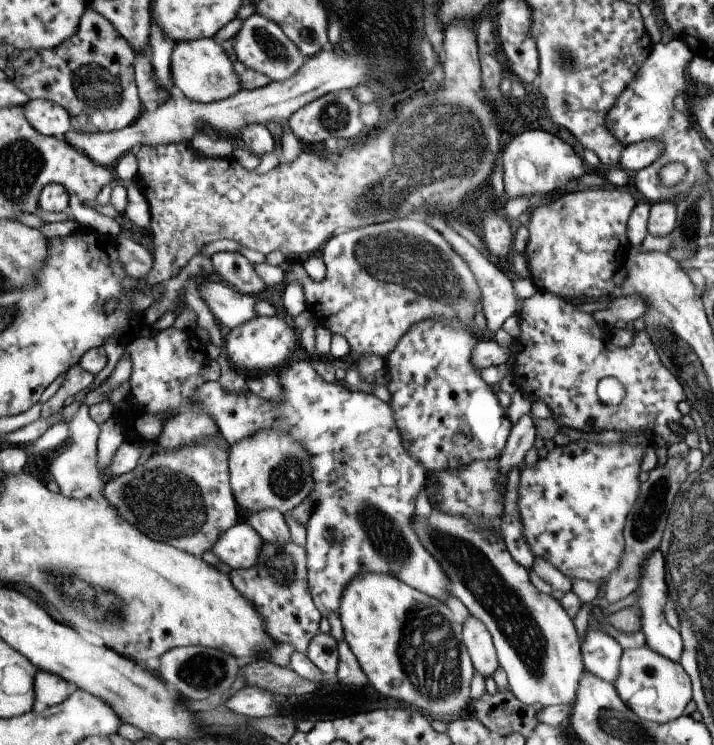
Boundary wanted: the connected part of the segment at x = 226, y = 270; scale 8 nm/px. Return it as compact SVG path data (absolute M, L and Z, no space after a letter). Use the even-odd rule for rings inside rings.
M219 252L213 256L214 278L222 280L243 294L255 296L267 286L257 276L254 265L239 252Z

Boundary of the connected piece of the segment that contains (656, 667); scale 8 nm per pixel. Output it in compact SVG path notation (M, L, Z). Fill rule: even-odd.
M643 645L623 649L621 668L614 682L615 692L625 706L641 720L666 723L683 715L687 702L692 700L689 677L678 662L673 662Z

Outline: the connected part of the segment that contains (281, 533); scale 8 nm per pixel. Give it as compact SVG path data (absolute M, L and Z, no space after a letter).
M263 510L259 514L255 512L242 513L243 519L261 534L266 542L284 546L291 538L289 526L285 522L285 516L279 510Z

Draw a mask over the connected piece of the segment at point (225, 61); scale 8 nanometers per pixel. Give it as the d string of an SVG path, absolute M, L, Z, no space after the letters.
M213 38L176 44L171 58L171 74L176 90L181 89L187 98L199 103L219 102L243 90L241 74L237 74L231 56Z

